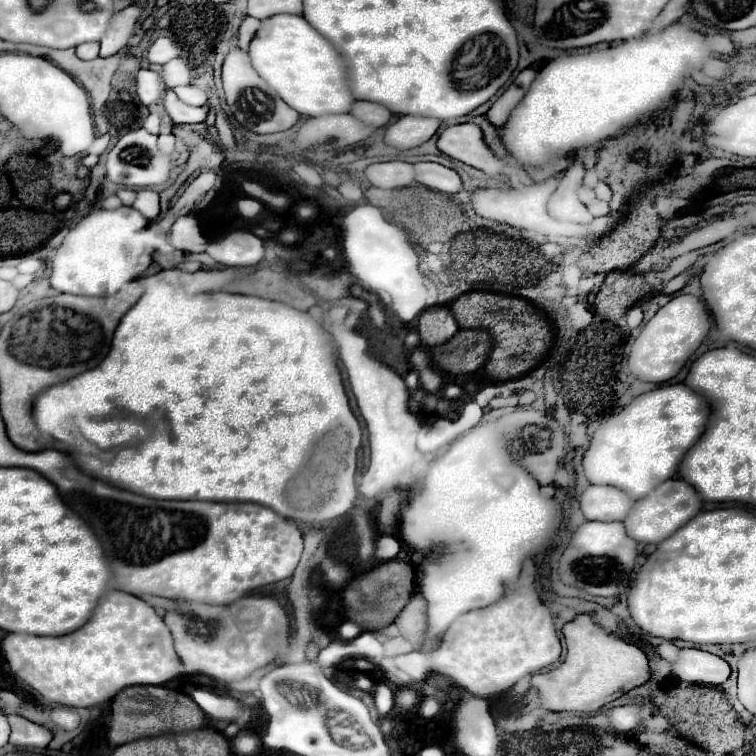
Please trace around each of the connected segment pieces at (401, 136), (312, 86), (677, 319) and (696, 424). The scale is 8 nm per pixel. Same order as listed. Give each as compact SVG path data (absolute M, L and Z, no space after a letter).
M405 115L405 117L399 117L395 123L389 123L385 127L383 141L385 141L385 145L395 147L395 149L419 147L435 135L439 125L441 125L439 119Z
M279 15L261 21L259 33L249 45L251 65L283 97L299 115L317 117L329 113L347 113L355 103L347 81L341 55L331 43L315 33L315 29L301 15Z
M679 295L673 297L667 305L663 305L649 323L641 329L639 337L635 339L627 365L629 371L649 383L665 383L673 379L679 369L685 365L685 361L695 353L695 349L701 345L703 337L709 333L709 313L701 299L693 295Z
M683 383L641 393L591 435L591 443L583 453L583 473L589 483L623 489L637 501L659 483L675 477L683 455L703 435L707 417L709 403Z

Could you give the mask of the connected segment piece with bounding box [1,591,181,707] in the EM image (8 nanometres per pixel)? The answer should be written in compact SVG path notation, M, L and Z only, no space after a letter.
M123 591L105 593L99 599L99 605L95 607L87 625L69 635L37 637L25 633L9 633L1 641L1 651L5 651L5 659L15 677L37 689L49 701L67 707L93 707L129 685L163 685L179 675L181 665L163 619L145 601Z

